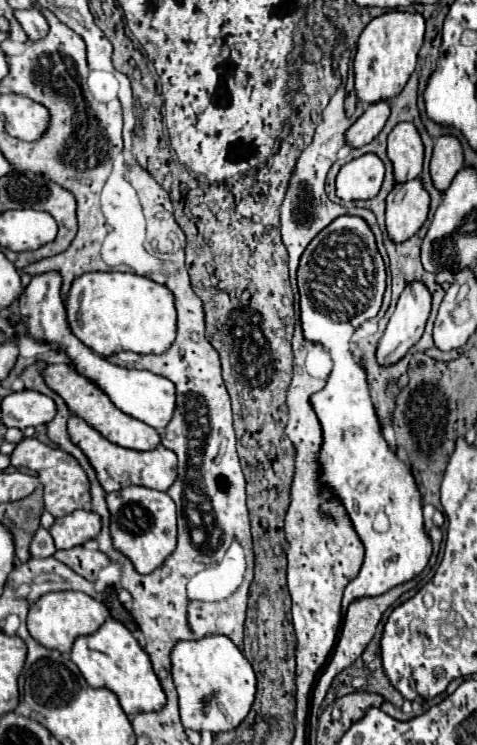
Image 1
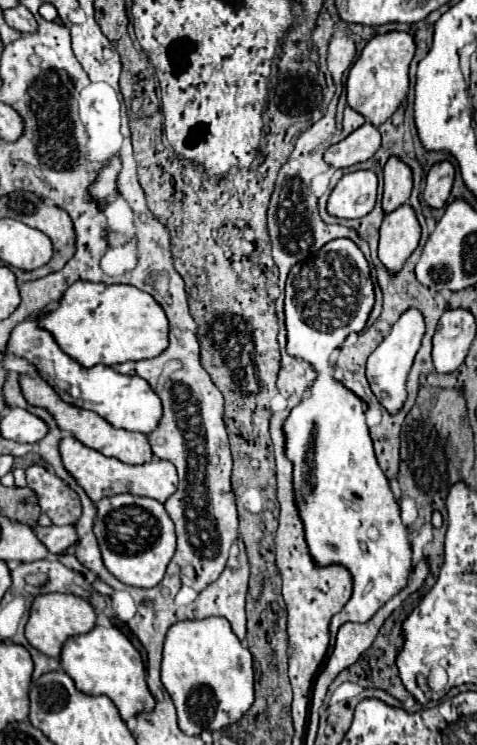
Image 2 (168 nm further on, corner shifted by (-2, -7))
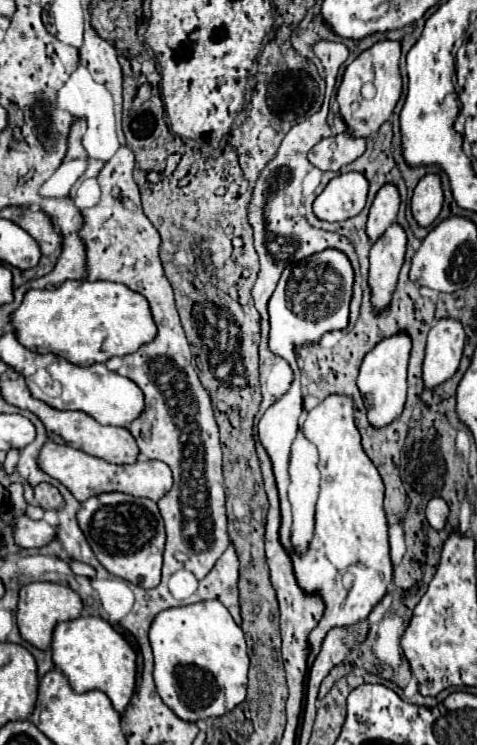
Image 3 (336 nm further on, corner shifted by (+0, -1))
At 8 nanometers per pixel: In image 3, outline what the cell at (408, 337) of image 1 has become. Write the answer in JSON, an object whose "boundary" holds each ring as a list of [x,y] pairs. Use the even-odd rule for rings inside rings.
{"boundary":[[[399,331],[391,337],[381,339],[363,359],[357,385],[365,399],[365,407],[369,411],[369,421],[375,427],[389,425],[393,419],[397,419],[405,405],[407,395],[407,363],[409,363],[409,351],[411,351],[411,337],[407,331]]]}

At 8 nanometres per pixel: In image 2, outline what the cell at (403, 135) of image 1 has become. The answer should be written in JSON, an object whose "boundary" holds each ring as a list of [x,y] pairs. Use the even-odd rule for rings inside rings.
{"boundary":[[[391,157],[385,165],[383,171],[383,213],[389,215],[391,211],[395,211],[397,207],[405,205],[409,201],[411,189],[413,189],[413,177],[411,177],[411,169],[397,157]]]}

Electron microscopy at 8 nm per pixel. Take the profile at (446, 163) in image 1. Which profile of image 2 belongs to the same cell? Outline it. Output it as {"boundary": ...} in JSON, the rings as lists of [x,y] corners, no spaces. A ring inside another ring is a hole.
{"boundary":[[[449,161],[437,163],[429,169],[423,189],[423,201],[427,203],[427,207],[441,209],[447,203],[447,197],[453,187],[453,177],[455,177],[455,169]]]}

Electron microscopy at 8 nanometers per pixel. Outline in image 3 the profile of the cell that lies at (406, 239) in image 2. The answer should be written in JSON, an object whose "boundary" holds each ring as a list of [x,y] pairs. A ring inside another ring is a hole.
{"boundary":[[[393,223],[371,247],[369,255],[369,285],[375,309],[385,309],[397,285],[397,275],[403,265],[407,235],[401,223]]]}

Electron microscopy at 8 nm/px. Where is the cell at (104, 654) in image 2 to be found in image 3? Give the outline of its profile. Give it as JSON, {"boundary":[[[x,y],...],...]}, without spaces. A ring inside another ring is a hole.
{"boundary":[[[77,617],[73,621],[59,623],[53,631],[53,663],[61,669],[71,687],[77,693],[99,689],[107,693],[111,703],[119,713],[129,705],[135,693],[135,677],[137,677],[137,663],[135,651],[131,645],[111,627],[109,621],[101,617]]]}

